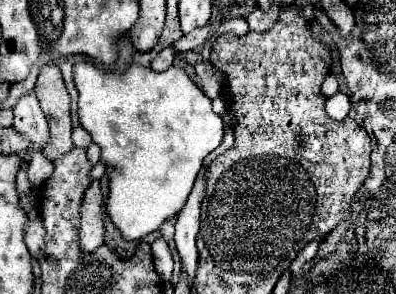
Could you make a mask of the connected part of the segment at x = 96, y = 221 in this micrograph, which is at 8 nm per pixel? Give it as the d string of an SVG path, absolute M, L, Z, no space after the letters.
M92 181L88 187L82 207L82 227L80 227L80 249L90 253L104 243L104 209L102 209L102 189L100 181Z

